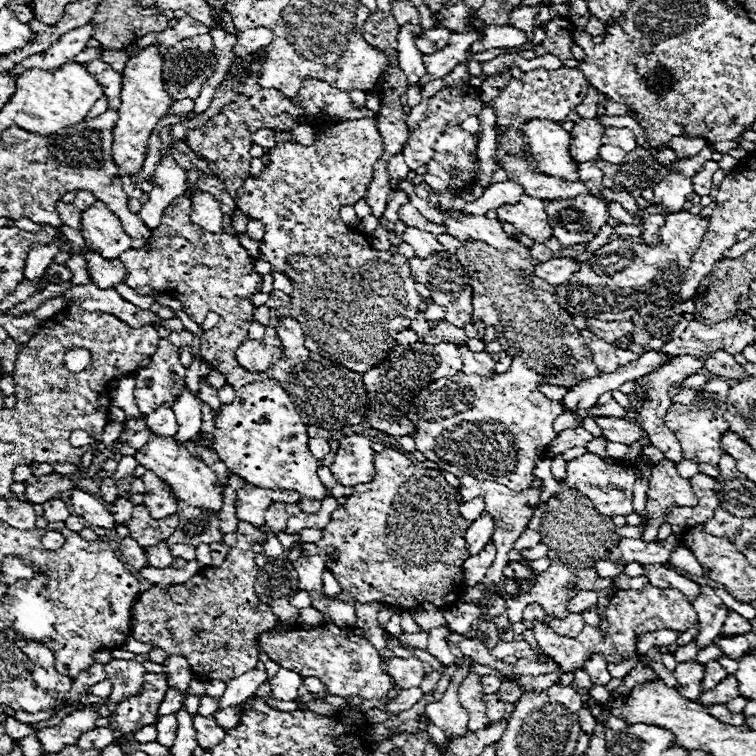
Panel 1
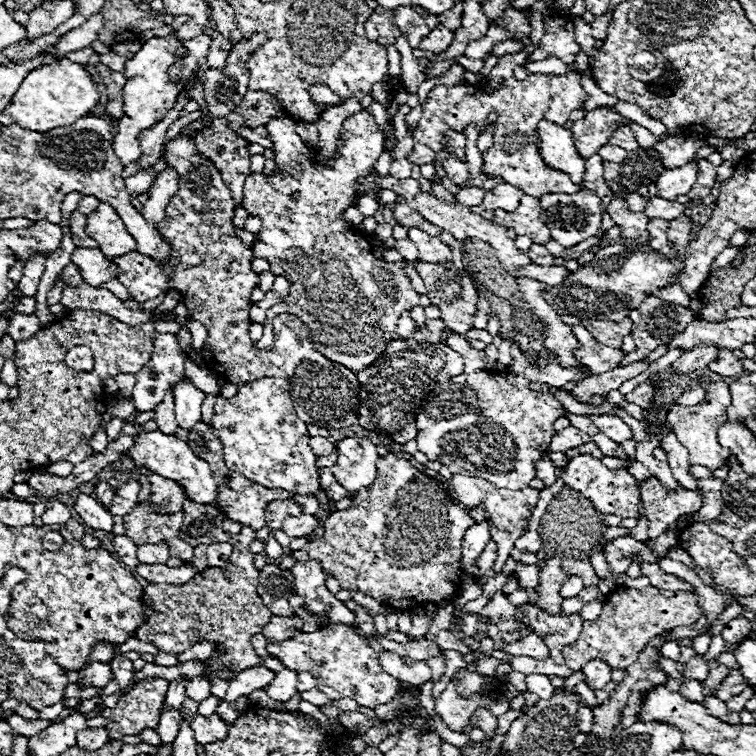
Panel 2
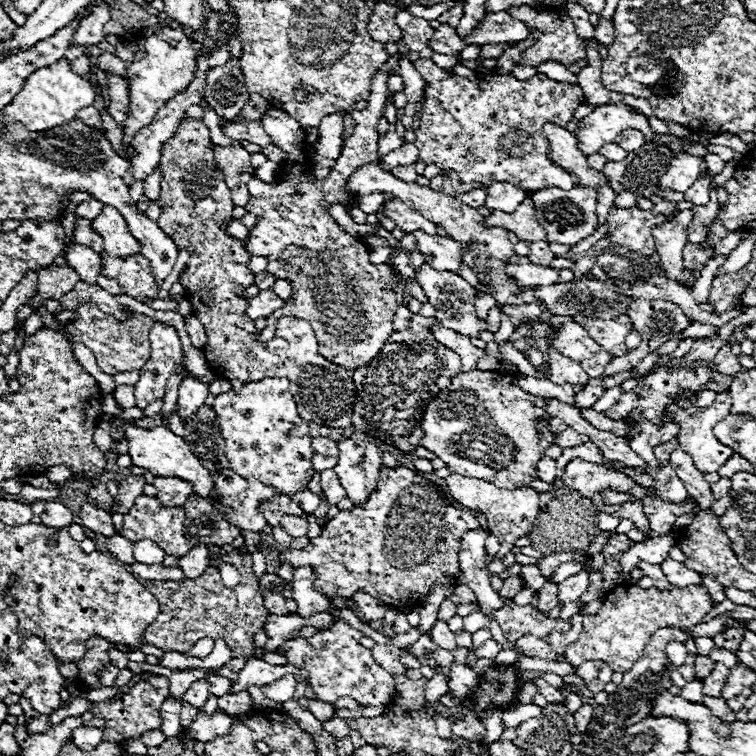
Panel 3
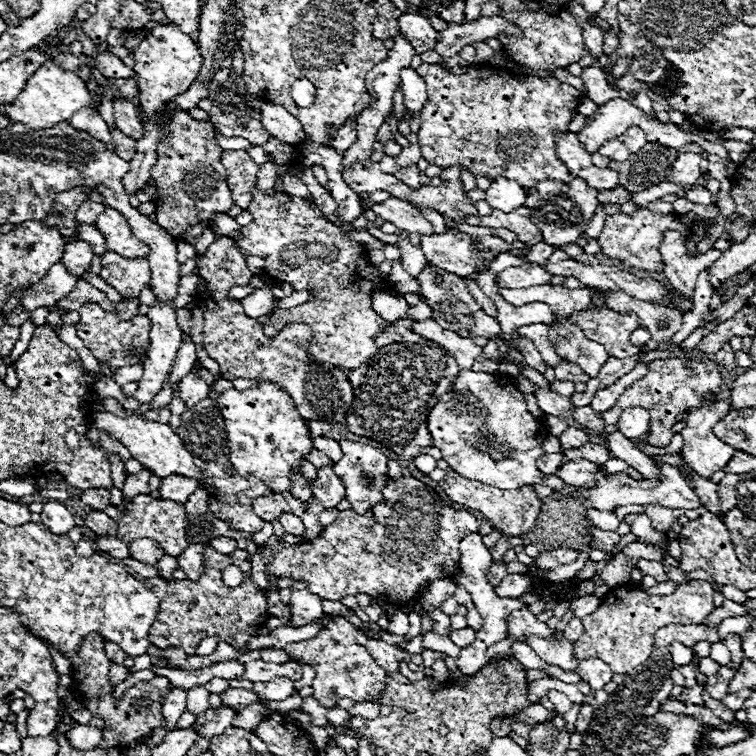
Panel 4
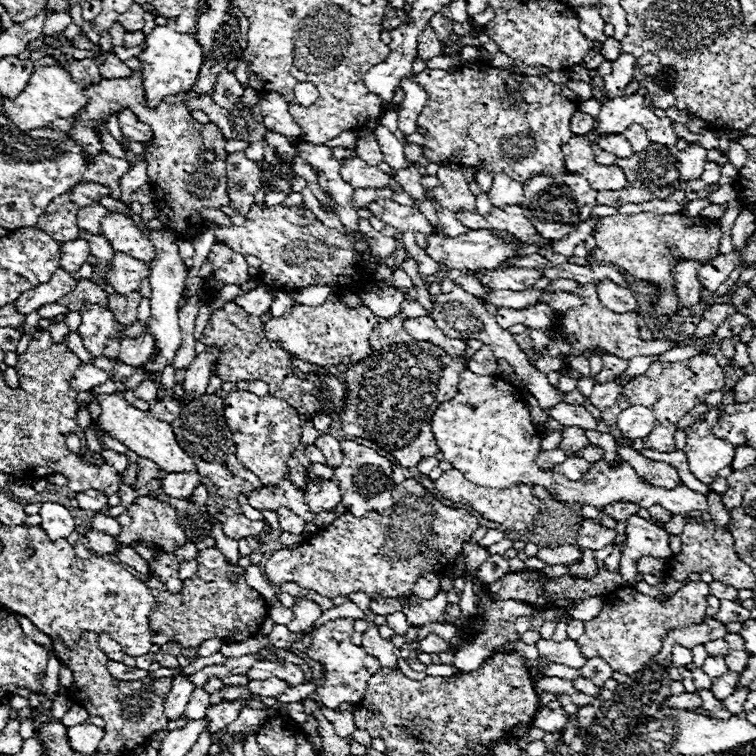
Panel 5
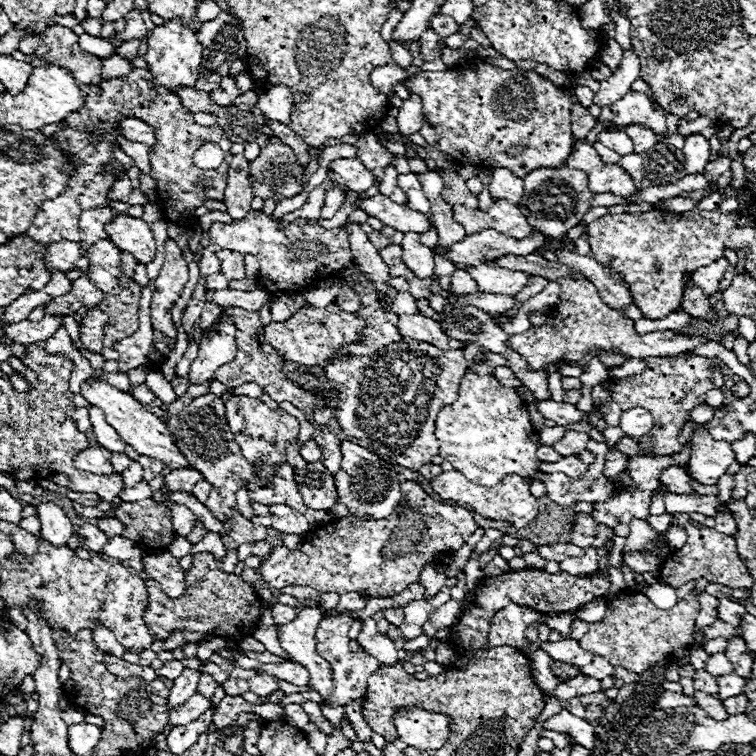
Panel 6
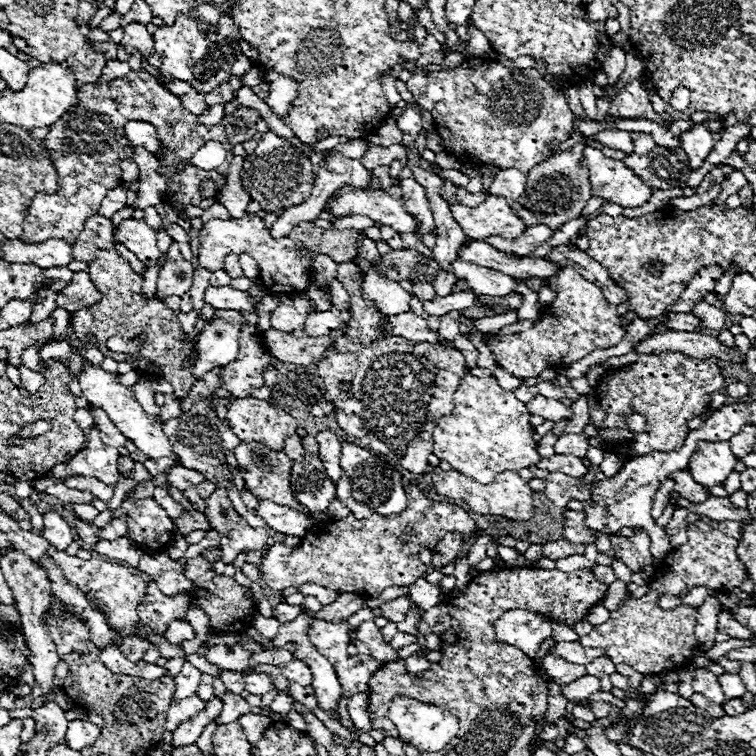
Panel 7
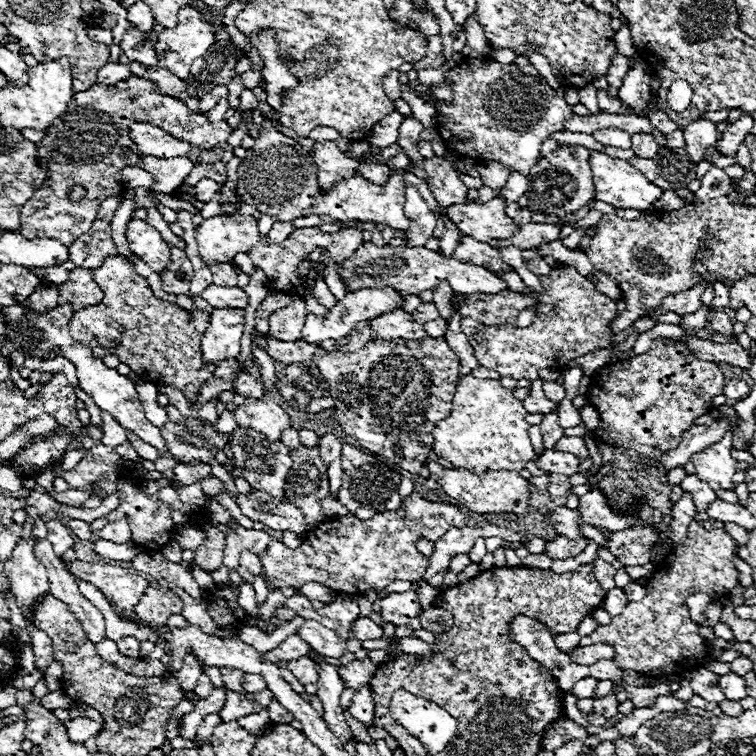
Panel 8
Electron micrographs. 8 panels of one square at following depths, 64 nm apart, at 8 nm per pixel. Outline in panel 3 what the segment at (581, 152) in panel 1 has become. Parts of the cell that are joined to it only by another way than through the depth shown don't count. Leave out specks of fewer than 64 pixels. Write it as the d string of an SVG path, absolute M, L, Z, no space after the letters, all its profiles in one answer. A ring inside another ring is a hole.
M624 102L616 104L604 104L594 108L586 118L580 120L578 128L574 130L578 138L578 146L584 154L596 154L606 142L614 142L618 134L626 128L638 128L648 140L660 140L662 144L670 142L680 142L684 136L674 136L674 134L654 134L650 128L650 122L644 114L632 112L632 108Z

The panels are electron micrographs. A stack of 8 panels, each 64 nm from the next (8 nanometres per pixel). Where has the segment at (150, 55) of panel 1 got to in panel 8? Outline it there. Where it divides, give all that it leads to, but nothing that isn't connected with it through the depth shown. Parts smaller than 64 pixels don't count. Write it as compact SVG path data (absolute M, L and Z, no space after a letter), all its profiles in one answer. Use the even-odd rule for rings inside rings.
M186 6L178 12L178 26L174 28L164 28L162 34L158 34L158 40L156 40L156 56L160 60L160 66L170 70L172 74L176 74L178 78L186 80L190 76L190 66L192 62L198 58L198 56L204 56L210 46L214 44L214 28L212 28L212 22L202 14L200 8L194 8L194 6Z

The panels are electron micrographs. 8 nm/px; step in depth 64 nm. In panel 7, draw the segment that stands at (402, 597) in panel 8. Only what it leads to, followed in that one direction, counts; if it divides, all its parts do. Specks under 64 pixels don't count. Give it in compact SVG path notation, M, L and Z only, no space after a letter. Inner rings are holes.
M398 596L398 598L394 598L394 600L390 600L390 602L384 602L382 606L380 606L380 610L382 610L382 616L386 618L386 620L390 620L390 622L402 622L404 620L404 616L406 616L406 612L412 608L412 600L408 598L408 596Z

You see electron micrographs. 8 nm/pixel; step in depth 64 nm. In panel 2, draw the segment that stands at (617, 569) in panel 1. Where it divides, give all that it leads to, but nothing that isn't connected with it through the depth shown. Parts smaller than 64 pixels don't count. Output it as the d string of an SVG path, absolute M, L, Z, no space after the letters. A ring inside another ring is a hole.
M592 554L592 556L590 556L590 564L592 564L594 572L596 572L600 578L604 578L604 576L610 574L610 570L608 570L608 562L606 562L606 558L604 558L602 554Z

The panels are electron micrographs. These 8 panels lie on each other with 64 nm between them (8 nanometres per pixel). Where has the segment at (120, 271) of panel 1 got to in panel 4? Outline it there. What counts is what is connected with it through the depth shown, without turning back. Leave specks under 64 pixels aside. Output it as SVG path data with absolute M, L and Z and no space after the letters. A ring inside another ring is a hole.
M74 240L74 242L68 242L66 244L66 250L64 250L64 258L62 258L62 264L66 266L66 270L74 276L80 276L82 272L86 272L90 268L90 262L94 258L94 252L92 248L82 242L82 240Z

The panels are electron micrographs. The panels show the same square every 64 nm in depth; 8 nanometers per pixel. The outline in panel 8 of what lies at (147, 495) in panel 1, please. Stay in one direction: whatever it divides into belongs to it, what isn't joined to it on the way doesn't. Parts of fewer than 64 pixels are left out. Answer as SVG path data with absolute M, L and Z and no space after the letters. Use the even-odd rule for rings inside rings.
M176 464L174 466L174 480L188 486L202 478L210 476L210 464Z

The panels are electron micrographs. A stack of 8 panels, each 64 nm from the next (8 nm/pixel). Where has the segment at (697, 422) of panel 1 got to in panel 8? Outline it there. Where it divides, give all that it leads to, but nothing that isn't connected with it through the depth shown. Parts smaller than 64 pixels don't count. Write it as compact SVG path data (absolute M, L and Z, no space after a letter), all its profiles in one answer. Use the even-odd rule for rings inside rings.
M727 431L720 442L708 446L706 450L692 454L692 462L696 466L696 476L708 482L714 490L734 490L736 484L732 476L736 474L736 460L730 456L733 433Z

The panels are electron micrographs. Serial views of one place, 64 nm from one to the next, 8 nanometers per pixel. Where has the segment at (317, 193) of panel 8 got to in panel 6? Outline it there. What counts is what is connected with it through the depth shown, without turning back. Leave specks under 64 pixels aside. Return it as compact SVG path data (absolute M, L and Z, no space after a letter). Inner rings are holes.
M276 136L268 138L268 144L260 148L260 154L256 160L250 162L250 188L254 190L254 196L262 198L262 200L276 200L282 202L286 198L294 198L296 194L302 192L302 178L306 176L306 168L298 162L298 158L294 156L294 152L290 150L290 146L286 146L284 142L280 142ZM376 194L372 198L358 198L358 210L364 210L368 216L378 218L384 226L392 226L398 232L426 232L430 230L430 222L420 212L410 210L404 204L392 202L384 194Z

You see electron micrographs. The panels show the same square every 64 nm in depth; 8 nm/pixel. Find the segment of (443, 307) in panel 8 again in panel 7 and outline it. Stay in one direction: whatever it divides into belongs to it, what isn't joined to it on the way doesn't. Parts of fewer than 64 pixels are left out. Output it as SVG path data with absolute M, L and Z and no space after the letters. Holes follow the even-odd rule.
M450 270L442 272L436 282L434 282L434 290L436 290L436 296L446 296L446 294L452 294L452 284L454 284L454 274Z

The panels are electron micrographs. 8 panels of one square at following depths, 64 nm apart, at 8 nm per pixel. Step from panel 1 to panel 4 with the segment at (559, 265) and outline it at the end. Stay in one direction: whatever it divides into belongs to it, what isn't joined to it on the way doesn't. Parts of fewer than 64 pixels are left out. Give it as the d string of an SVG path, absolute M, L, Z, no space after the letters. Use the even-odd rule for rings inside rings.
M522 264L522 266L512 266L506 268L496 276L498 288L530 288L530 286L540 286L546 284L552 276L542 270L538 264Z

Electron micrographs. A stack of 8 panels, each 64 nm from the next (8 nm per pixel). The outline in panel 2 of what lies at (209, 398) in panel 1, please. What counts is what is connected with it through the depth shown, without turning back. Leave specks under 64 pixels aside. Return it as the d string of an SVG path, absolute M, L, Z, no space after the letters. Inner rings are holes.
M186 360L186 378L190 378L190 382L194 382L194 386L202 388L206 394L218 396L218 380L214 372L200 372L200 368L192 362Z

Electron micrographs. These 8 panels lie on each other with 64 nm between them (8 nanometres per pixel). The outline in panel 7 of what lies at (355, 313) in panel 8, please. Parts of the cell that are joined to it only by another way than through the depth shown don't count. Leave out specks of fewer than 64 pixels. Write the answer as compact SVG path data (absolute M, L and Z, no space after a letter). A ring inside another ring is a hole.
M378 272L366 274L366 282L362 282L362 296L372 300L382 314L398 314L410 310L410 294L400 284L384 280ZM326 310L326 312L310 312L306 316L306 328L304 332L310 336L324 336L330 334L332 330L336 330L342 324L348 324L352 320L350 310Z

